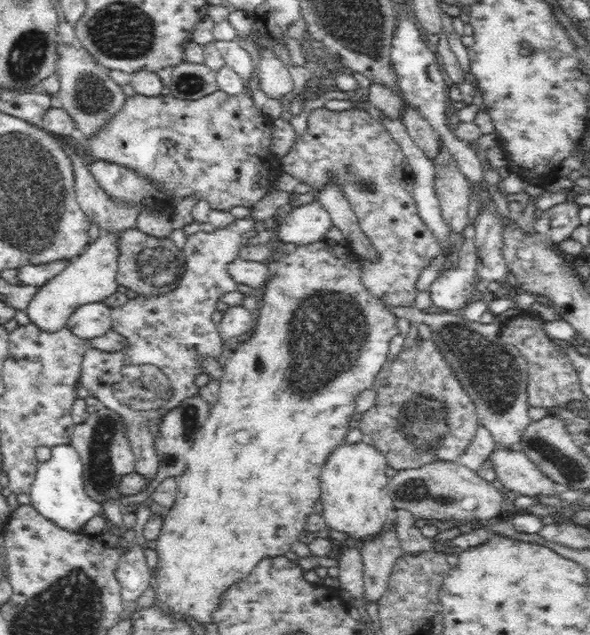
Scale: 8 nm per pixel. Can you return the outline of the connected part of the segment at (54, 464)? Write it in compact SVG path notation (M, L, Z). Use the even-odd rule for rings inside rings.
M71 445L51 448L51 457L38 464L32 493L29 495L30 505L57 526L70 532L81 531L92 517L103 513L103 507L87 496L84 475L82 458Z

